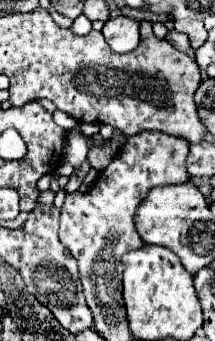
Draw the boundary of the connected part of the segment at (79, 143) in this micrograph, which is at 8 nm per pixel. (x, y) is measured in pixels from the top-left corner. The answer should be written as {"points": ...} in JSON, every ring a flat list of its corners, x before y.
{"points":[[69,132,65,138,65,160,69,160,75,168,79,168,89,152,89,142,81,132]]}

